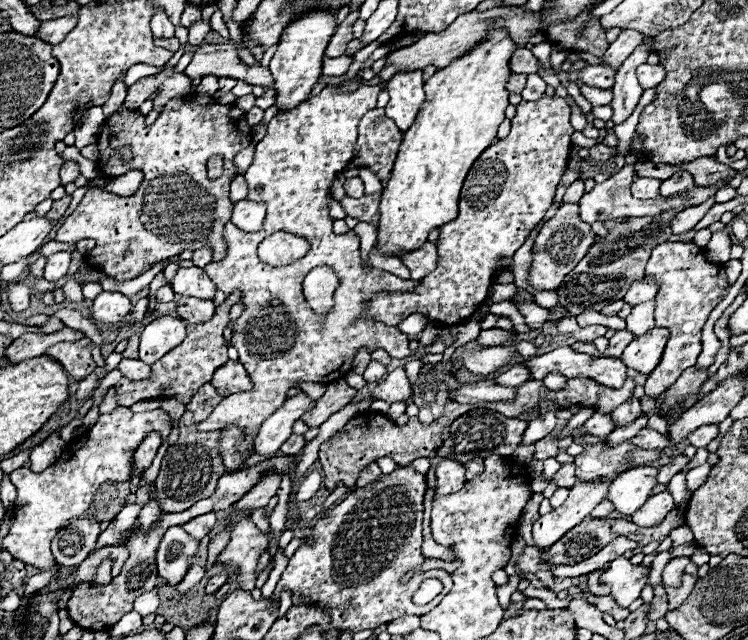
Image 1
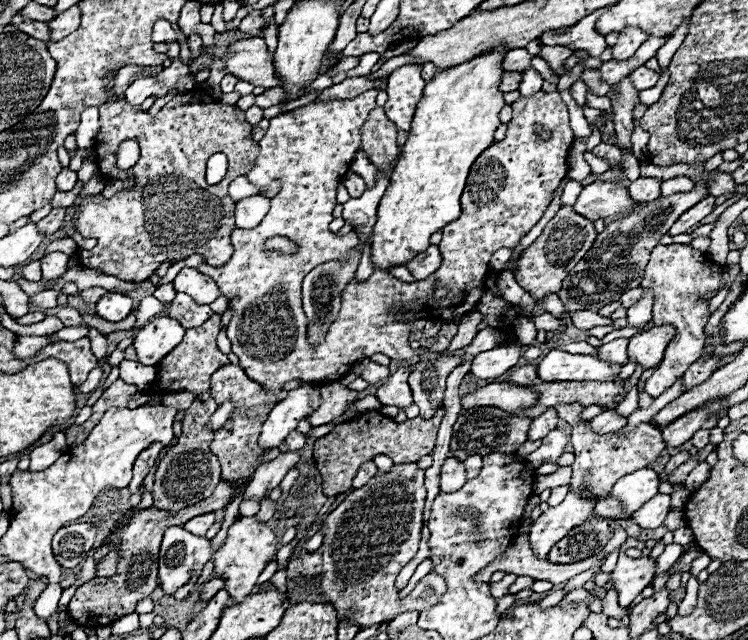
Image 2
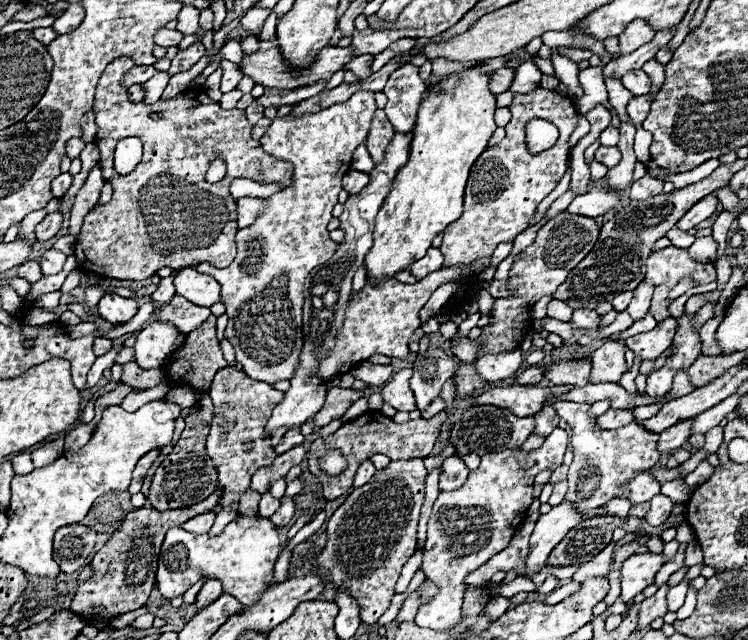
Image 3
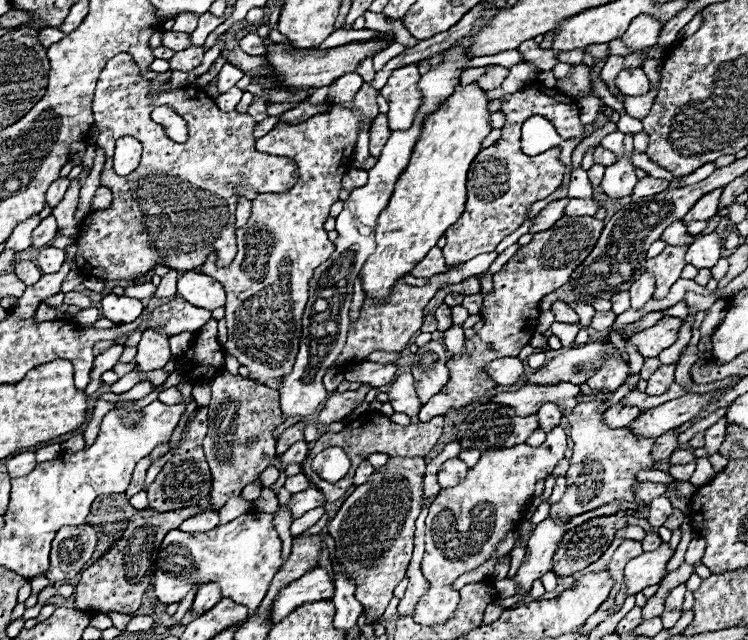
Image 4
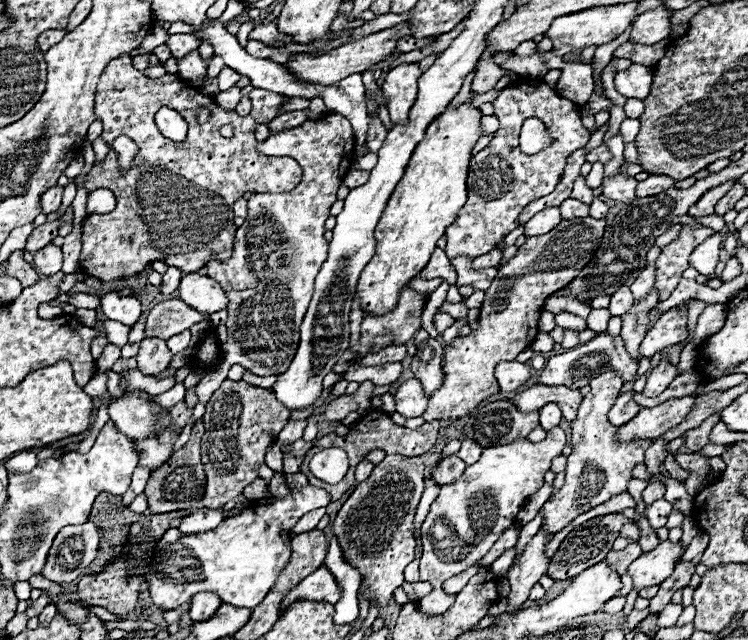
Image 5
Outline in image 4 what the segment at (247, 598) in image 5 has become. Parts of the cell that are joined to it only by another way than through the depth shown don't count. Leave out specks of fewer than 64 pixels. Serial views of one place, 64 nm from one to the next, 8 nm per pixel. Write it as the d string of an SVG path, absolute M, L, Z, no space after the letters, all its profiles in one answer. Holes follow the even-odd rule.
M308 488L308 490L302 490L298 494L292 494L292 498L288 502L288 510L292 514L292 520L296 520L302 514L306 514L308 510L314 510L314 508L324 506L324 504L326 504L324 494L318 488ZM248 512L210 532L202 534L168 534L158 550L154 572L154 592L164 604L180 602L194 584L214 582L220 586L222 596L236 604L258 608L268 592L274 574L282 566L282 540L274 528L274 514L278 512Z

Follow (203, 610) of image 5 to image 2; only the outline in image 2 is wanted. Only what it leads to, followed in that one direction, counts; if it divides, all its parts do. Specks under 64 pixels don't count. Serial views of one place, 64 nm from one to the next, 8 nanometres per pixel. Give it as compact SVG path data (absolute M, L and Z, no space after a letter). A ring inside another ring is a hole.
M208 580L208 582L204 584L204 588L200 590L200 600L202 600L202 602L212 600L212 598L216 596L216 592L222 590L222 586L224 586L224 580Z

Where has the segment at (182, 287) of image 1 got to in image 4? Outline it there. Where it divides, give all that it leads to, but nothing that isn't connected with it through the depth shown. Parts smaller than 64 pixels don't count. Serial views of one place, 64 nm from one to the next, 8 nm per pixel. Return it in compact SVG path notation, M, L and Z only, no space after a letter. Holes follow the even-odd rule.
M194 270L184 272L178 278L178 296L206 310L216 310L226 304L226 294L224 294L222 284L218 284L212 276L198 274Z

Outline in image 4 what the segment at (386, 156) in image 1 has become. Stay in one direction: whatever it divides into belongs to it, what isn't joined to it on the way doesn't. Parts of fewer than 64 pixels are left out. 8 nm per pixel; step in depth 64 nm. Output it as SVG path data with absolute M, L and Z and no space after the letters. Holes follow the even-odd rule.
M378 114L374 118L374 122L370 124L370 154L378 158L378 152L382 150L382 144L386 144L388 136L390 136L390 128L388 128L388 118L384 114Z

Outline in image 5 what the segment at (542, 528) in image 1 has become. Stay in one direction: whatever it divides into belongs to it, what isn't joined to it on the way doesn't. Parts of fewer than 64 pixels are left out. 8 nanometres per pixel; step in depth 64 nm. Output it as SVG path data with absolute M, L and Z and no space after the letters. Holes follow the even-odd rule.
M538 532L524 548L522 556L516 560L516 564L512 564L506 572L504 578L508 578L512 590L508 594L508 608L506 614L516 614L522 610L522 606L528 600L530 588L546 574L548 570L548 558L544 556L546 550L546 542L548 542L548 534L546 532Z

